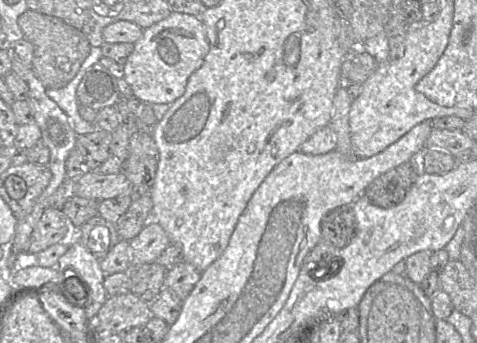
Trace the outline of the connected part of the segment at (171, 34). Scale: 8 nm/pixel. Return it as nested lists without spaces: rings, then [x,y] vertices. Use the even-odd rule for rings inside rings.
[[[172,11],[167,18],[144,29],[141,38],[134,43],[134,50],[124,65],[123,78],[131,86],[133,96],[141,103],[172,104],[184,94],[190,75],[202,66],[208,52],[209,42],[200,17]]]

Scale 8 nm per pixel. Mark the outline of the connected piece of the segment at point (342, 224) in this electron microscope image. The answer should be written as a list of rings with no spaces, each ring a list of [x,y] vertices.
[[[342,205],[327,212],[321,220],[322,240],[344,248],[356,235],[357,221],[352,205]]]

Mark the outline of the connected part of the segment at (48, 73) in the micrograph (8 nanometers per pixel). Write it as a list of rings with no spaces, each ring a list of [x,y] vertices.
[[[27,9],[18,19],[24,38],[34,48],[32,68],[46,89],[66,87],[76,76],[81,65],[91,52],[91,44],[86,36],[77,28],[62,19]]]

